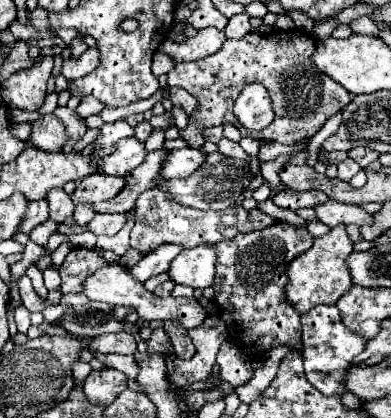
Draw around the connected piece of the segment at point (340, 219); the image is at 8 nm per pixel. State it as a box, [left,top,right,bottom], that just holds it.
[314,200,372,228]

